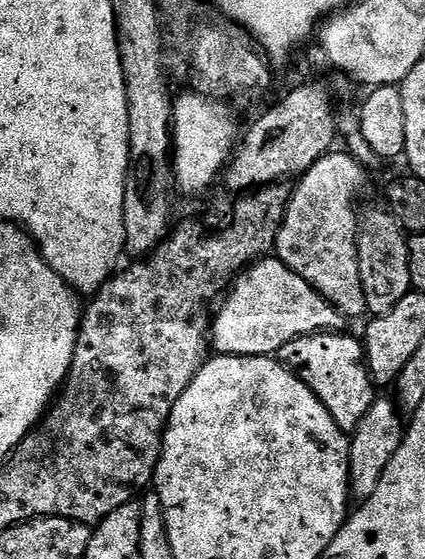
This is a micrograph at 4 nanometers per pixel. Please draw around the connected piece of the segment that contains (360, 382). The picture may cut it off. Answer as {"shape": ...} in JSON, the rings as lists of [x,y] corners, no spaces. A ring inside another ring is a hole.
{"shape":[[[327,331],[324,333],[309,333],[303,337],[292,339],[292,343],[284,343],[276,354],[280,364],[299,377],[328,407],[328,415],[336,419],[336,427],[347,435],[353,434],[355,427],[368,415],[376,400],[376,386],[370,378],[366,366],[366,347],[361,340],[349,337],[346,331]]]}

